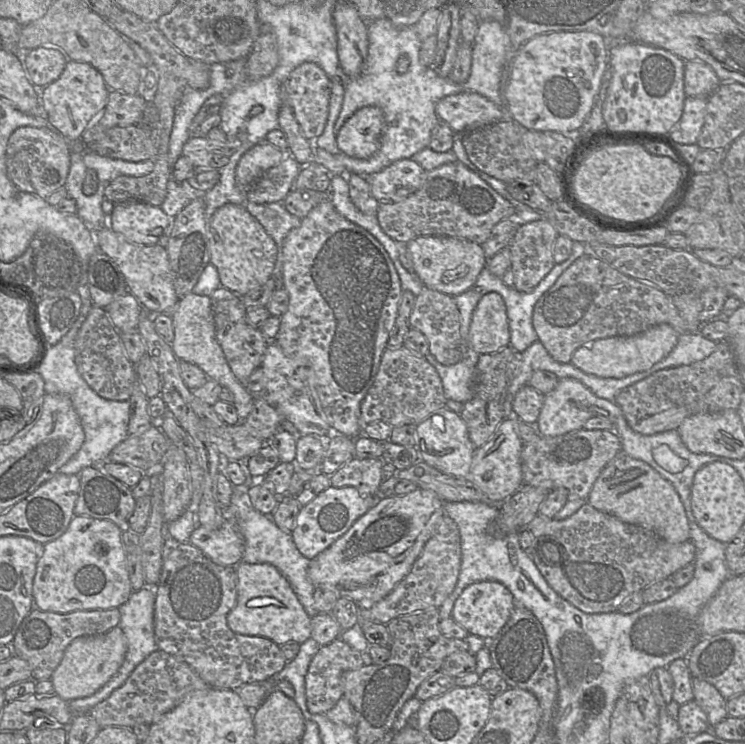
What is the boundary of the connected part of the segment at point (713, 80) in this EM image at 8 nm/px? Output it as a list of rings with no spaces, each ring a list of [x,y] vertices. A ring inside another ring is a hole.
[[[704,61],[685,62],[684,91],[686,96],[708,97],[720,83],[721,80],[716,72]]]

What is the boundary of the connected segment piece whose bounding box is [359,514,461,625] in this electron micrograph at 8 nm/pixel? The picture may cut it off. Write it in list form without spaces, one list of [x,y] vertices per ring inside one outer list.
[[[444,515],[435,532],[424,545],[410,572],[381,601],[359,609],[359,619],[387,624],[392,619],[431,608],[439,608],[454,590],[461,566],[461,543],[457,524]]]

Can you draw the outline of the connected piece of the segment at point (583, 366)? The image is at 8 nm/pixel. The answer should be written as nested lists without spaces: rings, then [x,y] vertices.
[[[661,323],[633,336],[596,339],[577,348],[570,363],[587,374],[602,378],[624,378],[646,371],[665,358],[676,346],[679,335],[672,326]]]

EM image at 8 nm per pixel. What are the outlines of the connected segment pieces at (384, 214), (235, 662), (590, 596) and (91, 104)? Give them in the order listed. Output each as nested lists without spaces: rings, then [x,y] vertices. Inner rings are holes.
[[[459,160],[443,164],[426,171],[420,188],[399,202],[380,202],[377,219],[382,230],[395,241],[410,240],[428,235],[451,236],[463,238],[482,244],[487,240],[494,225],[506,218],[515,218],[515,207],[496,192],[487,182],[481,179]]]
[[[165,535],[164,545],[162,549],[162,570],[160,578],[156,586],[155,591],[155,605],[154,605],[154,635],[155,642],[158,650],[164,651],[180,660],[188,663],[194,671],[205,681],[209,686],[218,689],[231,689],[235,690],[244,684],[261,682],[261,681],[272,681],[272,676],[279,673],[288,662],[284,657],[281,647],[271,640],[260,637],[260,636],[246,636],[239,633],[233,632],[227,625],[227,615],[234,608],[237,603],[237,573],[235,571],[236,566],[221,566],[215,564],[209,559],[199,548],[194,545],[187,543],[181,543],[172,538],[171,536]]]
[[[588,502],[562,520],[537,514],[526,528],[533,535],[529,555],[543,578],[562,598],[589,614],[617,611],[633,593],[642,592],[652,583],[671,577],[676,571],[693,562],[696,552],[691,540],[670,543],[653,531],[599,511]]]
[[[67,61],[62,74],[40,90],[40,107],[48,124],[69,141],[79,140],[82,133],[103,112],[110,89],[101,73],[86,62]]]

